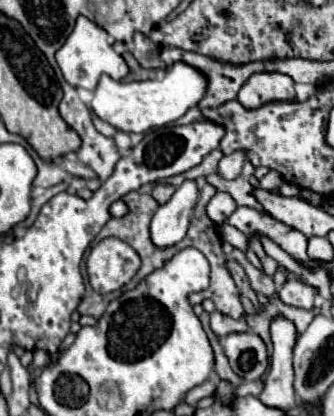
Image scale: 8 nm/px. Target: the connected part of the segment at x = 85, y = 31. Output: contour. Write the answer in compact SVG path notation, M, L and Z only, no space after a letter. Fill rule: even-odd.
M77 16L75 20L75 28L73 32L67 36L65 44L57 50L55 54L55 60L65 76L65 80L71 84L71 86L81 86L85 90L93 90L101 78L101 74L109 74L113 76L115 80L121 80L123 76L129 74L129 66L127 62L123 60L121 54L117 54L113 50L113 46L109 44L109 36L107 32L95 24L93 20L85 18L85 16Z

